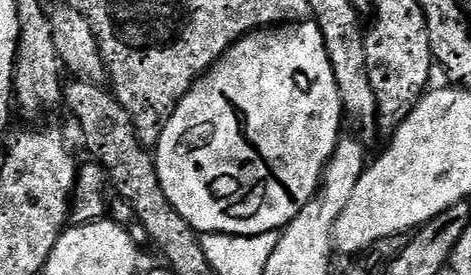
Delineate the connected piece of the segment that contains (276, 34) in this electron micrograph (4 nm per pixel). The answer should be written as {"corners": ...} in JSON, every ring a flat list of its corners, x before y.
{"corners":[[299,22,297,24,283,24,271,26,235,42,224,53,218,63,209,72,199,76,198,81,188,90,188,94,176,106,172,118,164,126,153,153,154,165,158,171,160,186,168,198,168,202,199,234,222,233,224,235,254,236,265,232,278,232,300,214,300,210,307,204,322,183,322,171,328,156,322,153,322,135,326,132,327,149,332,150,337,144,344,124,344,109,342,99,336,86,336,74,332,70,332,62,328,58,326,43,318,25,313,22]]}

